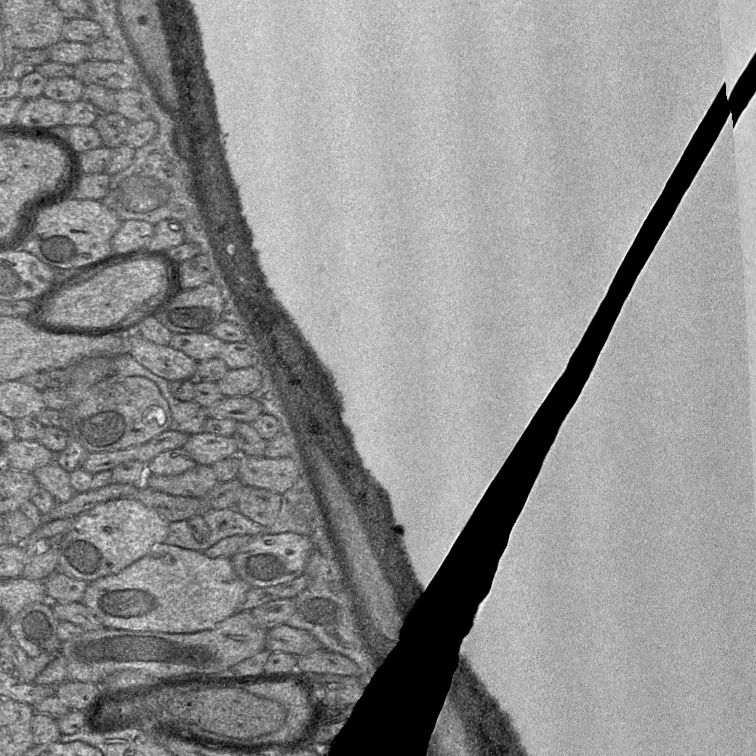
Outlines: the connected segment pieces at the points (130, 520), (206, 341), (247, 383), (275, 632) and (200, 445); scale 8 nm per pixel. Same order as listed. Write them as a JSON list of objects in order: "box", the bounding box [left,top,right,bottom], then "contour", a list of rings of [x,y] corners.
[{"box":[58,497,170,583],"contour":[[[124,497],[101,503],[73,519],[72,527],[59,548],[58,571],[88,583],[108,575],[117,574],[145,556],[153,546],[164,543],[168,536],[169,525],[170,522],[154,509],[134,498]]]},{"box":[169,333,224,362],"contour":[[[175,333],[169,345],[184,352],[197,362],[220,358],[220,353],[224,348],[224,342],[211,333]]]},{"box":[217,366,261,397],"contour":[[[248,366],[229,369],[217,384],[225,397],[248,396],[261,383],[261,375],[257,368]]]},{"box":[265,624,324,657],"contour":[[[287,624],[267,631],[265,648],[273,652],[284,652],[300,657],[324,649],[321,643],[308,632]]]},{"box":[183,431,240,466],"contour":[[[207,431],[190,435],[183,448],[197,464],[208,466],[224,458],[240,454],[232,436],[219,436]]]}]

